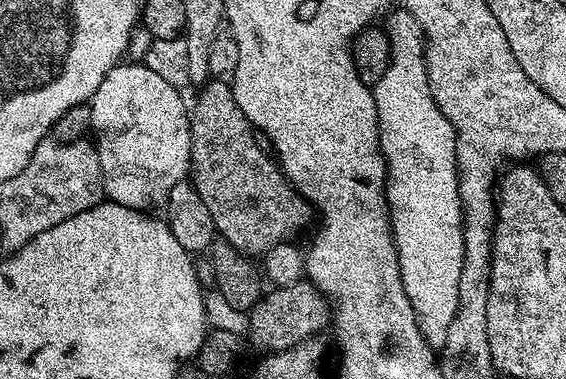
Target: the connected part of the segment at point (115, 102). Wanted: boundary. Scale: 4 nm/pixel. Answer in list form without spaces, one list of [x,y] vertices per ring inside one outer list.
[[[123,61],[100,81],[100,89],[96,89],[88,106],[100,157],[102,189],[109,202],[150,213],[153,207],[163,206],[170,190],[187,178],[190,116],[182,95],[179,88],[168,85],[142,61]]]

